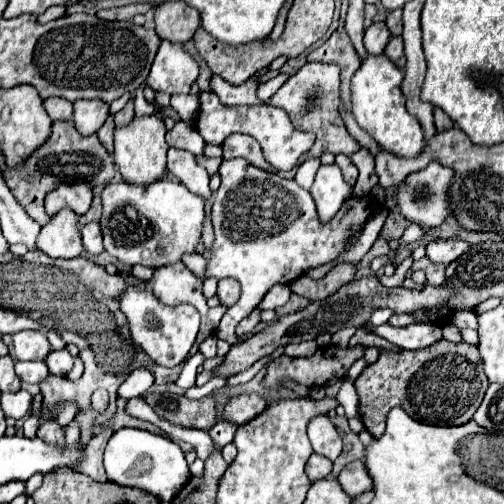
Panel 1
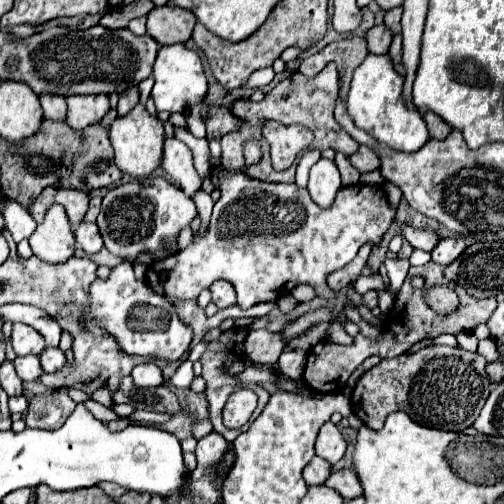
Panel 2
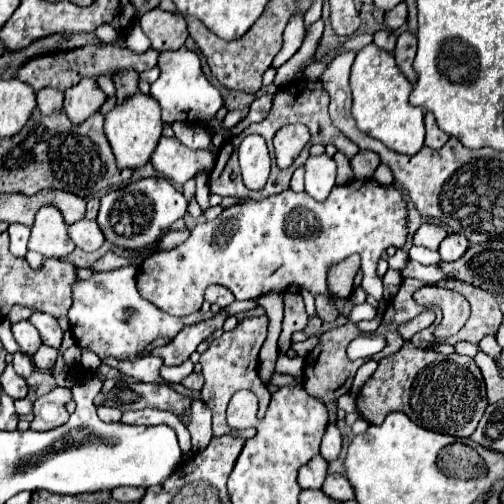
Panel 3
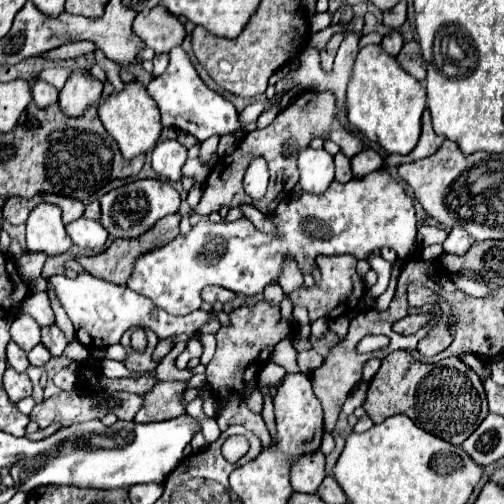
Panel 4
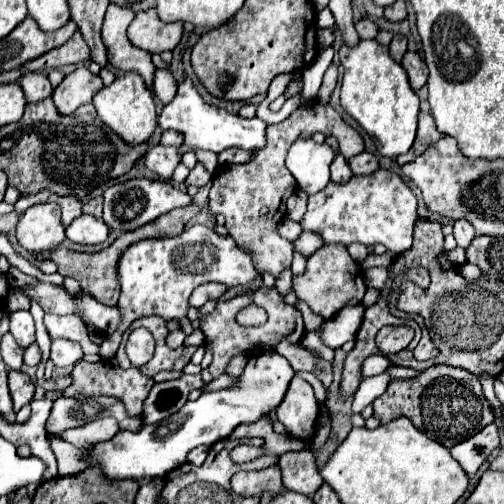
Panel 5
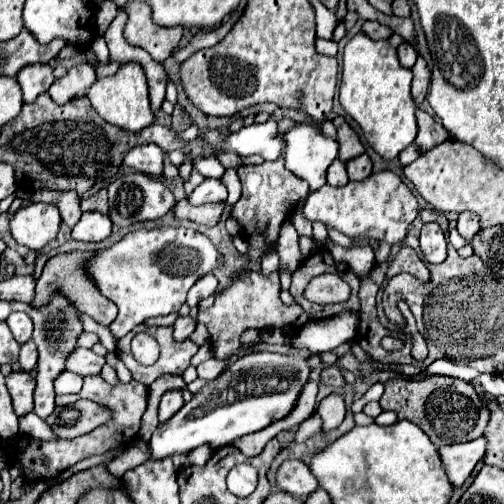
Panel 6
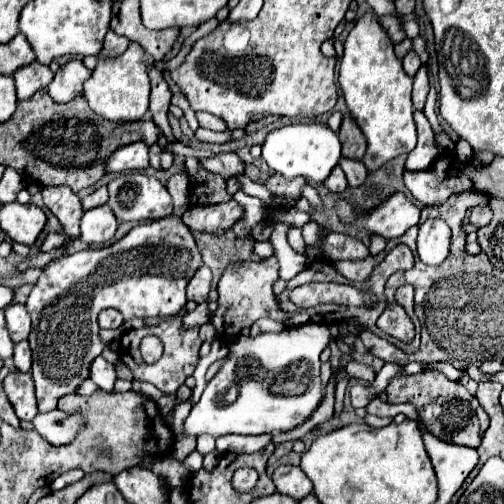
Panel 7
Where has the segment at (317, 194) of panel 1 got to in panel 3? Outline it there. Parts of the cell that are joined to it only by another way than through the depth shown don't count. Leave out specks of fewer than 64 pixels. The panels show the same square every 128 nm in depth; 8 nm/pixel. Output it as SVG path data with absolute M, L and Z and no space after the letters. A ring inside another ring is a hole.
M320 154L320 156L310 156L304 168L306 168L304 174L306 192L318 202L326 200L336 184L336 162L328 154Z

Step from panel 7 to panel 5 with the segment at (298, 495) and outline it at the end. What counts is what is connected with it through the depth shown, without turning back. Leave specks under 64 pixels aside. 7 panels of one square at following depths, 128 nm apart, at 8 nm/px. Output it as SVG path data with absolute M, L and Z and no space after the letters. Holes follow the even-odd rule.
M312 450L288 452L280 456L278 466L282 470L282 484L286 490L312 496L324 482L318 474Z

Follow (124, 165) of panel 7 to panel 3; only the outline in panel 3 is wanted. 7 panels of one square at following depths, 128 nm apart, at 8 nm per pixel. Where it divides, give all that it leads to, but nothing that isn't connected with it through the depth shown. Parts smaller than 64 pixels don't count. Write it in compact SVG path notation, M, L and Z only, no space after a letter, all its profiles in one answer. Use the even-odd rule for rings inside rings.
M162 136L156 150L152 152L152 166L168 180L184 184L186 180L194 178L194 174L204 168L205 171L212 170L215 164L215 156L204 150L190 150L176 138Z

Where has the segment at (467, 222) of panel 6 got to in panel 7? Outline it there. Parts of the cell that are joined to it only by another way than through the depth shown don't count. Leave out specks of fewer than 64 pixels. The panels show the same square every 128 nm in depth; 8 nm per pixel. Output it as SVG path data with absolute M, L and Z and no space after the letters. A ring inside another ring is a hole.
M480 204L480 206L472 208L472 212L470 212L470 224L474 224L476 228L482 228L490 220L492 220L492 210L490 210L488 204Z

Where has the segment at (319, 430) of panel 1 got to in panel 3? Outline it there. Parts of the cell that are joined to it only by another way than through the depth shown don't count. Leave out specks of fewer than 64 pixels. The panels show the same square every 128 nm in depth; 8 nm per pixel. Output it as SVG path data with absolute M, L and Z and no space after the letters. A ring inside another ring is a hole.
M330 424L326 428L326 434L322 438L322 446L320 446L320 454L330 462L330 460L336 460L338 454L340 454L340 448L342 448L342 438L340 438L340 432L334 424Z

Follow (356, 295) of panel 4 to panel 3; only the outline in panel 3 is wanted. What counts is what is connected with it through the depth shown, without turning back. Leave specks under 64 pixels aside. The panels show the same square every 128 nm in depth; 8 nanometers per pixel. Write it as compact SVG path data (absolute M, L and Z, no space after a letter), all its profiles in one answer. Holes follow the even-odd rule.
M348 256L346 260L332 264L328 270L328 290L336 298L350 298L354 292L354 276L360 268L360 256ZM300 293L284 294L284 316L282 321L282 334L278 340L280 354L290 348L290 336L294 330L304 330L308 324L308 314L305 310L303 297Z

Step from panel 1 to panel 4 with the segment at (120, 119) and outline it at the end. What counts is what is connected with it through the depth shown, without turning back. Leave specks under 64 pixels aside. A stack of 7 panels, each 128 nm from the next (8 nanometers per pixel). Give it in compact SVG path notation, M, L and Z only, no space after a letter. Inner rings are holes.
M98 48L94 50L94 56L96 56L96 64L106 72L106 76L108 76L108 80L114 84L114 88L116 90L120 90L122 86L124 86L124 82L120 80L120 76L118 76L118 72L120 72L120 66L116 64L116 62L112 62L112 60L108 60Z

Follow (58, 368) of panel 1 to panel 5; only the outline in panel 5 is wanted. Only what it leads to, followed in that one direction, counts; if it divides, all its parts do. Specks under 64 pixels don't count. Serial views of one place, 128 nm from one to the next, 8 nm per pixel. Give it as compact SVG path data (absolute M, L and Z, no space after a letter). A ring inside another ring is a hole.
M30 344L26 350L24 350L24 364L26 366L38 366L40 364L40 348L38 344Z

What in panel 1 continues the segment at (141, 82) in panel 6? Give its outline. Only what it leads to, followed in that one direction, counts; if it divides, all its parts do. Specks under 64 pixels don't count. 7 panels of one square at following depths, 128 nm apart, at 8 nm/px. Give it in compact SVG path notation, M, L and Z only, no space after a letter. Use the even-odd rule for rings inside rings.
M160 116L134 118L130 124L114 130L114 160L126 182L146 186L156 182L156 178L158 180L162 178L162 174L166 172L166 150L168 150L164 134L166 126Z

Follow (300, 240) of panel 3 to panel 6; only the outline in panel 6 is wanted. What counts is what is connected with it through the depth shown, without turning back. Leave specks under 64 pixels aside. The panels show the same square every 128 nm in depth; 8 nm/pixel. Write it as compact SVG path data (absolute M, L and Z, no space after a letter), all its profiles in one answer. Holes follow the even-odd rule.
M378 172L366 180L348 182L342 188L328 184L322 186L308 196L302 214L308 220L320 220L326 226L340 230L354 240L376 238L386 240L388 244L396 244L404 240L408 226L418 214L418 200L394 172ZM156 226L150 230L138 228L114 246L94 252L94 256L84 262L84 272L102 296L118 307L118 315L110 328L116 338L122 338L146 319L178 312L186 302L186 290L218 264L222 264L222 256L204 234L182 226Z

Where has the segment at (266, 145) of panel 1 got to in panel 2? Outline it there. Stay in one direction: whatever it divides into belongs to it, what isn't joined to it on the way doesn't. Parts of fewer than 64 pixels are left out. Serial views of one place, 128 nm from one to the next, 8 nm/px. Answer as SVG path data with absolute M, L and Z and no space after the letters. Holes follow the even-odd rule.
M210 106L210 118L206 120L206 130L208 130L208 140L210 138L222 138L228 132L234 132L242 126L242 120L234 116L230 110L224 106ZM276 122L264 124L264 138L270 142L272 166L276 170L286 170L296 160L298 152L310 146L312 132L304 126L284 126Z

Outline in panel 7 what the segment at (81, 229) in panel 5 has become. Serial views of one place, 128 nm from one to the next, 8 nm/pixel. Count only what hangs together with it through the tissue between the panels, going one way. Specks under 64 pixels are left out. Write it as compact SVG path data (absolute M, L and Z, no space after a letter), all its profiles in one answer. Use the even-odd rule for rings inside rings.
M102 204L96 206L82 216L82 240L90 244L104 244L114 238L114 232L118 228L118 220L114 212Z

